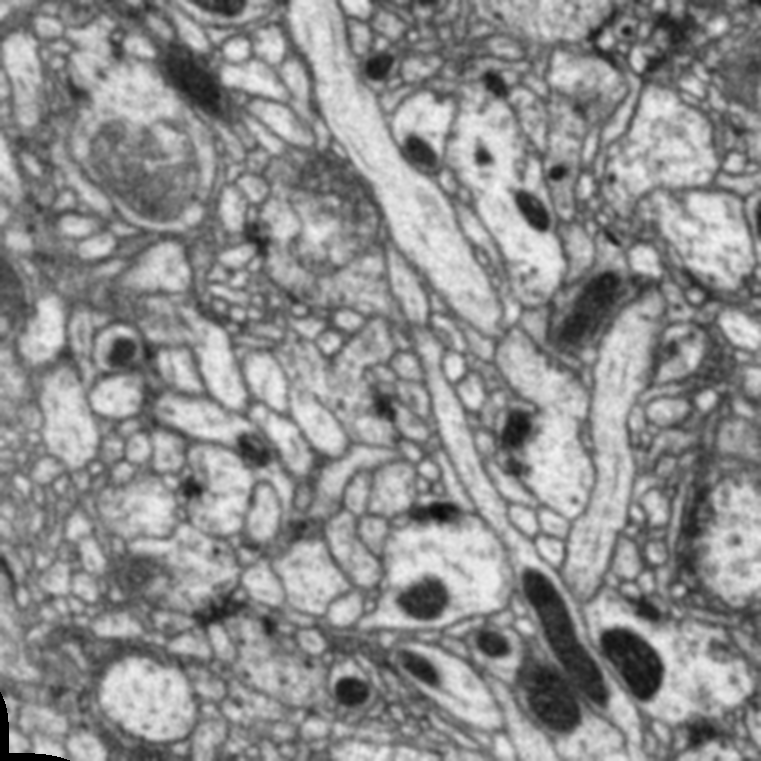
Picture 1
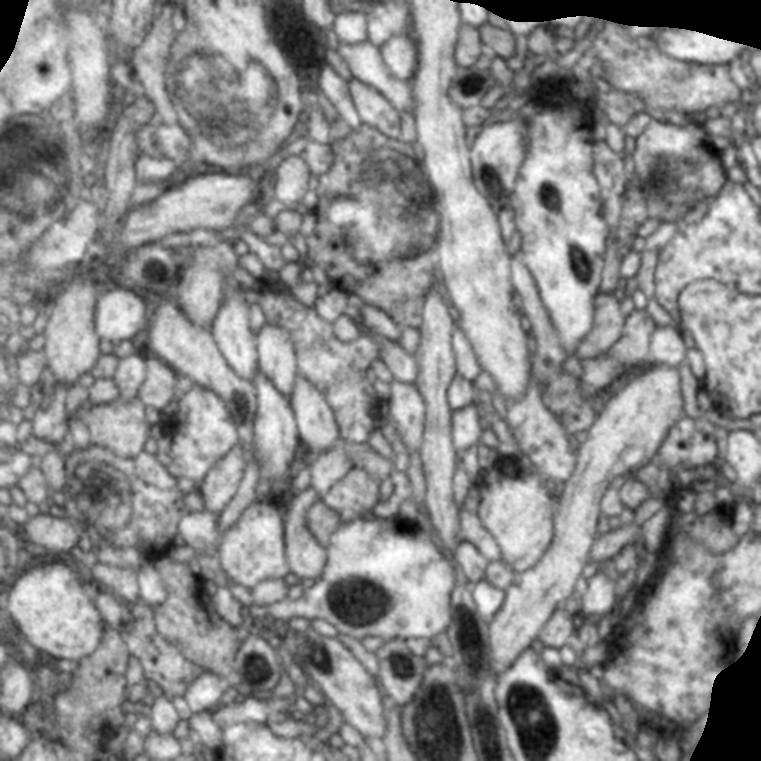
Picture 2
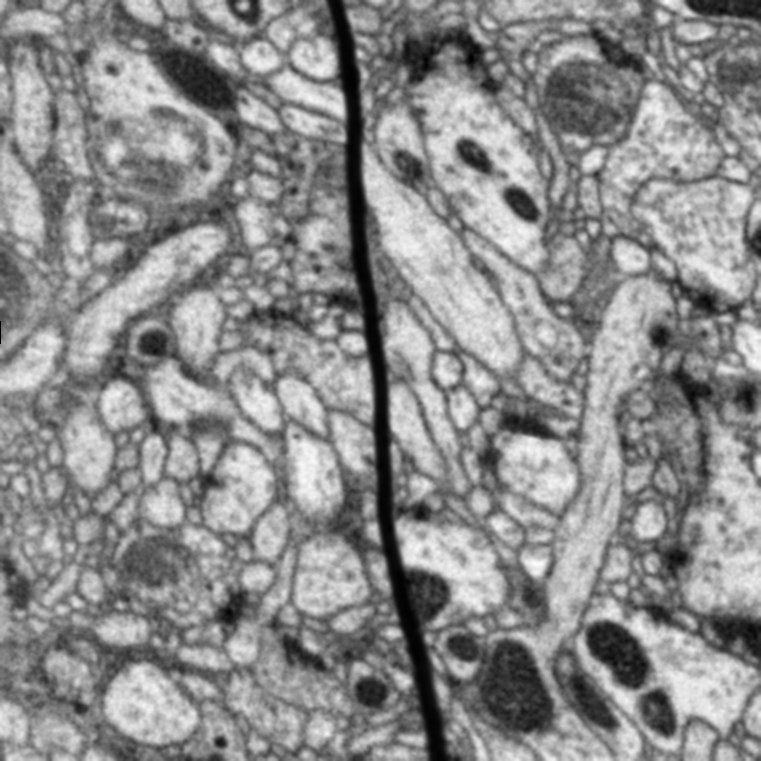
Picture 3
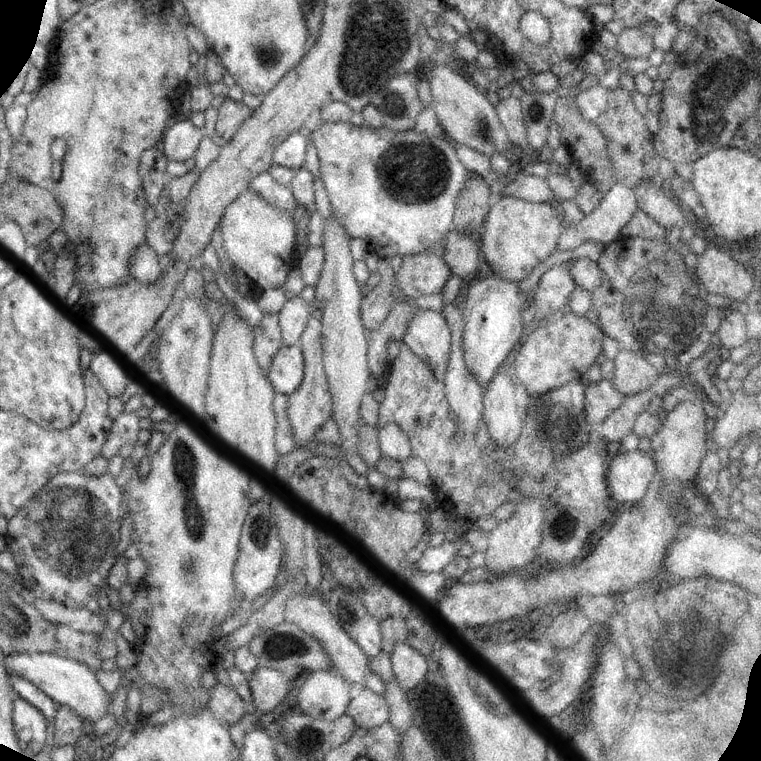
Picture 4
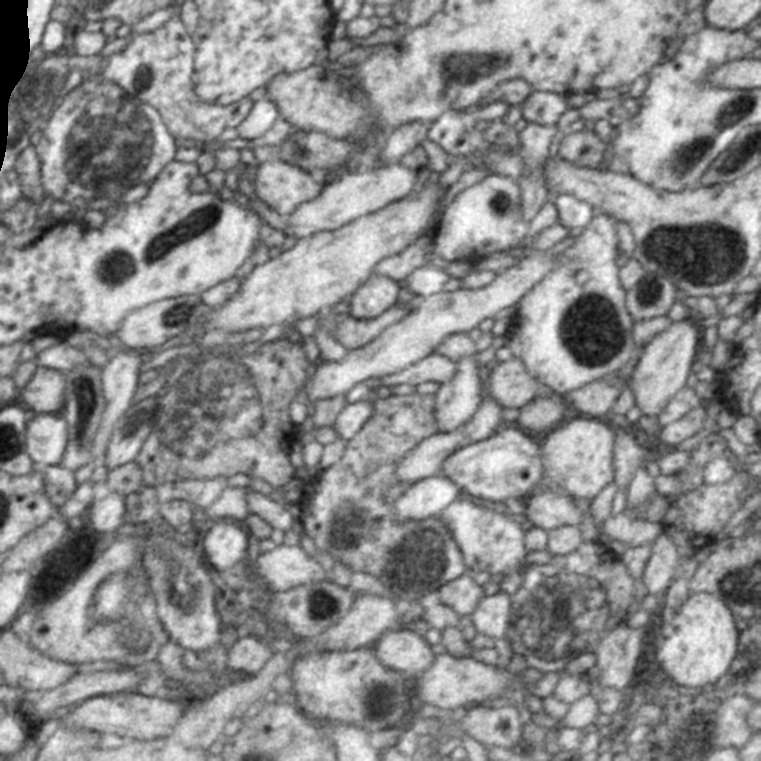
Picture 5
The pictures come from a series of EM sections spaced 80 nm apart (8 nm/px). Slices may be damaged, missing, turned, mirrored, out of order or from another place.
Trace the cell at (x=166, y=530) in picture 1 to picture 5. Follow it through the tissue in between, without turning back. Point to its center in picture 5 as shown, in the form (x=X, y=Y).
(x=491, y=615)

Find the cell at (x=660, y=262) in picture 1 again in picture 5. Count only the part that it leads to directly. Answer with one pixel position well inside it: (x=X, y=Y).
(x=265, y=112)

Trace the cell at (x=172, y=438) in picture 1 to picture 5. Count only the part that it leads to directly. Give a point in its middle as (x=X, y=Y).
(x=462, y=592)

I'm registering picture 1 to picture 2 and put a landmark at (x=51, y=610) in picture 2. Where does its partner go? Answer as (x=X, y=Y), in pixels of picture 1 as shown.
(x=140, y=702)

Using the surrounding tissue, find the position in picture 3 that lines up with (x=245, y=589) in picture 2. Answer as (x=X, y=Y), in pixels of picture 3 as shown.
(x=329, y=619)

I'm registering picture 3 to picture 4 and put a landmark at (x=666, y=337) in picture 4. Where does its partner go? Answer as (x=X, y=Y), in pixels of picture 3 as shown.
(x=149, y=551)

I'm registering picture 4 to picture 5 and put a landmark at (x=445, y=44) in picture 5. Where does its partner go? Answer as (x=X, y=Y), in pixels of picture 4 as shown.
(x=82, y=204)

